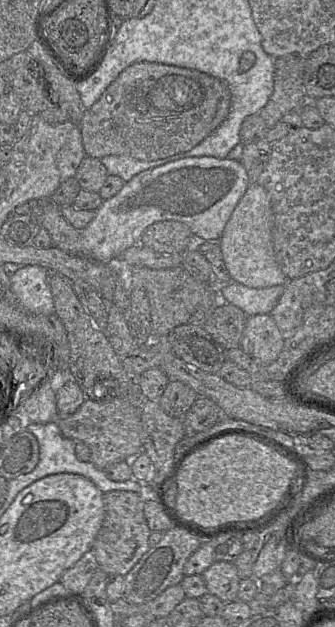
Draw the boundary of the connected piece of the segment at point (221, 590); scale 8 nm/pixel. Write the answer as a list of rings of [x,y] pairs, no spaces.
[[[215,561],[201,575],[209,594],[225,603],[238,601],[240,578],[233,562]]]

